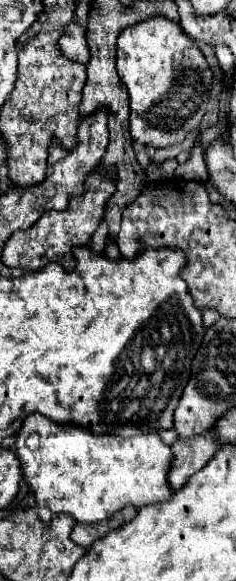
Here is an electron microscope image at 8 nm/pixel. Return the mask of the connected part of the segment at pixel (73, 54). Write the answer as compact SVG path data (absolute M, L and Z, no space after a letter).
M72 21L64 35L60 37L60 51L70 59L70 61L78 61L82 65L88 63L88 47L86 47L86 31L82 25L78 25L76 21Z

